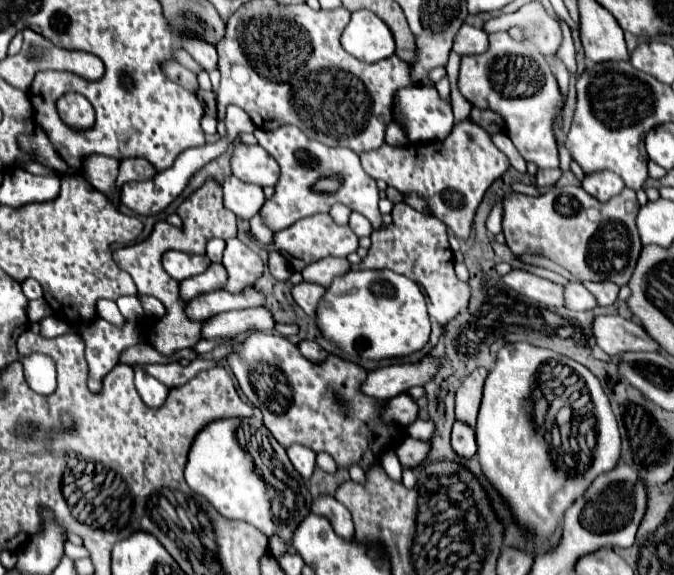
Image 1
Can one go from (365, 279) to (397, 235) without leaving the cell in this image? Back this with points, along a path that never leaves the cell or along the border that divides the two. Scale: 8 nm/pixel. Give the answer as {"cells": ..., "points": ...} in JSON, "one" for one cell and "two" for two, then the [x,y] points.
{"cells":"two","points":[[350,270],[389,269],[389,271],[405,275],[405,277],[417,283],[424,291],[428,314],[433,322]]}

